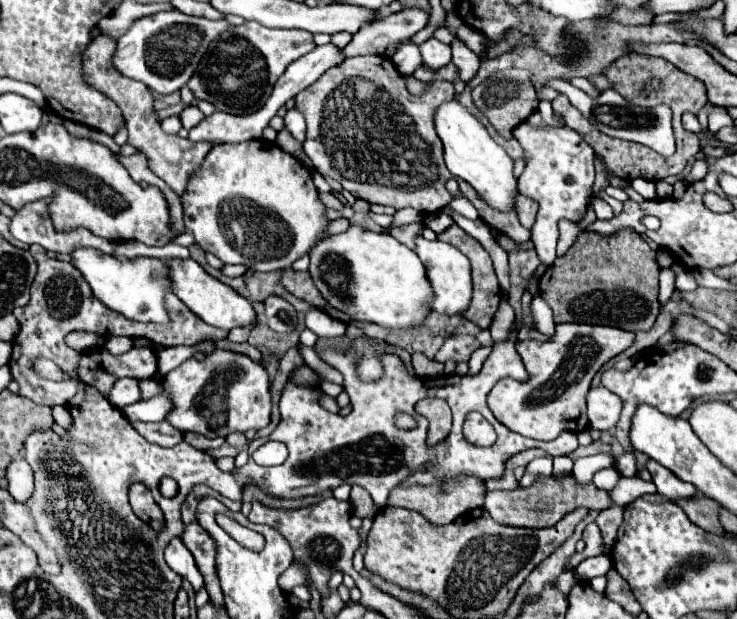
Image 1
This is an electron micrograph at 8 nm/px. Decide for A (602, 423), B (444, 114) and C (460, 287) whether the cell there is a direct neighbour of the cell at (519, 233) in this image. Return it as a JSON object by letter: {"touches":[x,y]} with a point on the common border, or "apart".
{"A":"apart","B":{"touches":[481,198]},"C":"apart"}

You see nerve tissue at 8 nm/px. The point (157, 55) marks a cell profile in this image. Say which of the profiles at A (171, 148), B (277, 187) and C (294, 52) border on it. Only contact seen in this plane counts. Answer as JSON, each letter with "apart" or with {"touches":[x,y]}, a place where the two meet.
{"A":{"touches":[125,75]},"B":"apart","C":{"touches":[205,53]}}

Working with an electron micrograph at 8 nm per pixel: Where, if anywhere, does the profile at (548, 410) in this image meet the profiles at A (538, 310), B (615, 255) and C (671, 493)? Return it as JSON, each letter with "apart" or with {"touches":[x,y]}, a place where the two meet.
{"A":{"touches":[553,335]},"B":{"touches":[609,325]},"C":"apart"}

